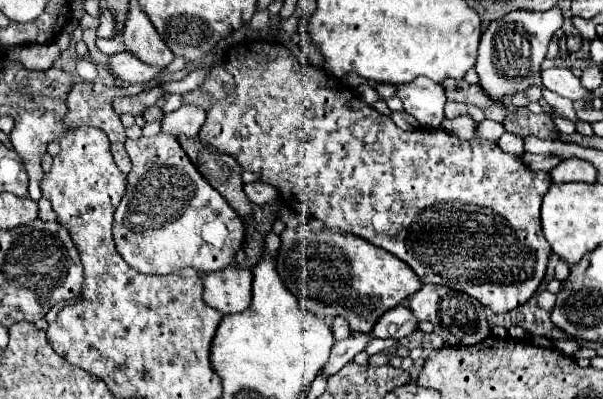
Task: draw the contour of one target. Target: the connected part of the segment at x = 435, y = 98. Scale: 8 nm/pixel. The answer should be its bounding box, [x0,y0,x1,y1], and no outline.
[397,78,447,128]

